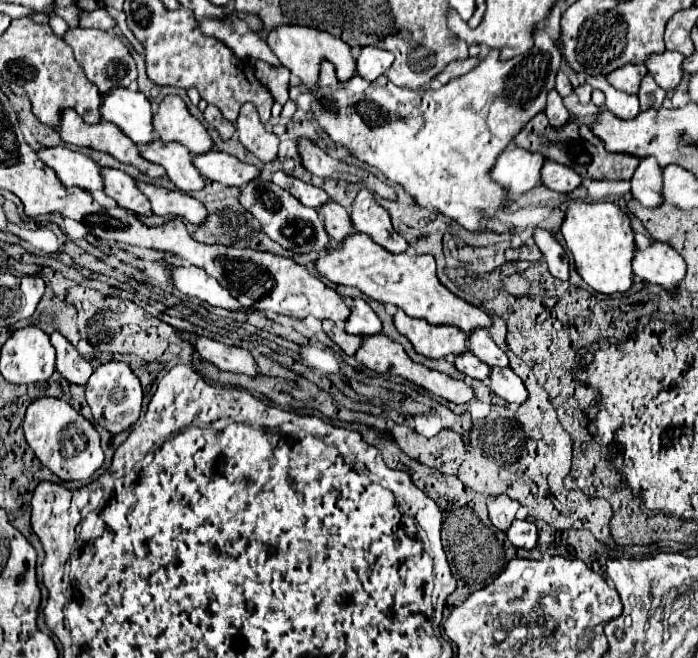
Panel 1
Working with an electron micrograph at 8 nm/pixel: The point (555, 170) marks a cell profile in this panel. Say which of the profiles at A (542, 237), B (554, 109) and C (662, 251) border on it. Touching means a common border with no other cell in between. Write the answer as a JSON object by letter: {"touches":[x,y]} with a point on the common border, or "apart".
{"A":"apart","B":"apart","C":"apart"}

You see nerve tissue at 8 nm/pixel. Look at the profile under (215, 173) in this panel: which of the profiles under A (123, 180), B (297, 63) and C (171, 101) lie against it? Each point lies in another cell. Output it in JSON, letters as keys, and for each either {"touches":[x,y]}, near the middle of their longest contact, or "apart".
{"A":"apart","B":"apart","C":{"touches":[205,153]}}

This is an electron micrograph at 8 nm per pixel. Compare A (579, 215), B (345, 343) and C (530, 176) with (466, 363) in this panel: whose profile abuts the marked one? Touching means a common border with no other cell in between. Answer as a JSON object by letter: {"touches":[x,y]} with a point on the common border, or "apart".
{"A":"apart","B":"apart","C":"apart"}

